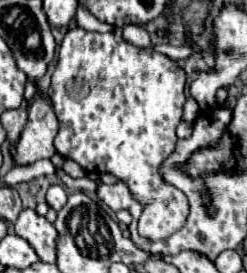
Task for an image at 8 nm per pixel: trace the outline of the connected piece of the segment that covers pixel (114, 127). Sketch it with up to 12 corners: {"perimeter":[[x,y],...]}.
{"perimeter":[[72,28],[48,96],[54,148],[110,172],[138,234],[180,230],[188,200],[156,172],[186,74],[122,30]]}

